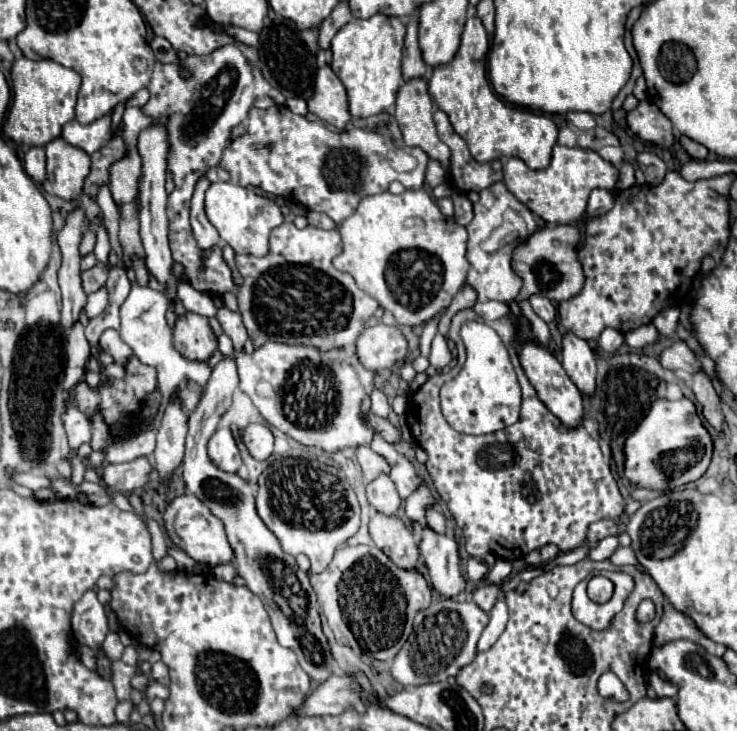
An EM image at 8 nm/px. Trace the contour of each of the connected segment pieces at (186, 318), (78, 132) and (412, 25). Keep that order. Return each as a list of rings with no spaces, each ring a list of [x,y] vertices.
[[[185,312],[173,326],[173,346],[187,360],[205,362],[217,350],[217,336],[205,316]]]
[[[111,114],[97,118],[91,124],[79,124],[77,120],[71,120],[63,126],[63,134],[61,134],[69,144],[85,150],[87,154],[93,154],[95,150],[99,150],[101,146],[105,146],[109,142],[109,138],[113,136],[111,130]]]
[[[413,18],[405,24],[407,32],[405,32],[405,44],[403,44],[403,78],[411,80],[417,76],[425,74],[425,62],[417,44],[417,28],[419,28],[419,20]]]

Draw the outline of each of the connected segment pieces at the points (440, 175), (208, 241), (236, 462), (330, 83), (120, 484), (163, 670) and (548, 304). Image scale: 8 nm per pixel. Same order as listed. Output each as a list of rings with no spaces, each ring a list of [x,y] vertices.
[[[429,160],[427,164],[427,172],[425,172],[425,182],[435,188],[439,184],[443,184],[447,180],[447,170],[441,166],[441,162],[437,160]]]
[[[203,176],[203,180],[197,182],[195,194],[193,194],[193,200],[191,200],[191,218],[189,220],[191,220],[195,242],[201,250],[209,250],[209,248],[213,248],[221,242],[217,230],[211,226],[211,222],[207,220],[205,210],[203,210],[203,194],[209,188],[209,184],[211,184],[209,178]]]
[[[227,426],[217,428],[215,434],[209,438],[207,454],[209,454],[209,460],[223,472],[235,474],[241,466],[241,454],[239,454],[235,438]]]
[[[325,66],[317,72],[315,92],[307,100],[307,108],[311,114],[337,126],[339,130],[343,130],[349,124],[351,114],[347,110],[345,86],[339,82],[339,78],[335,76],[335,72],[329,66]]]
[[[135,458],[123,464],[107,464],[101,470],[101,482],[111,492],[129,494],[149,482],[151,470],[153,466],[147,458]]]
[[[161,660],[153,664],[153,668],[151,668],[151,678],[157,680],[159,684],[163,684],[163,686],[169,686],[169,672],[167,672],[167,666],[165,666]]]
[[[531,296],[529,302],[531,302],[535,314],[537,314],[539,318],[543,318],[547,324],[555,320],[557,308],[555,308],[555,304],[553,304],[551,300],[547,300],[547,298],[543,298],[543,296]]]

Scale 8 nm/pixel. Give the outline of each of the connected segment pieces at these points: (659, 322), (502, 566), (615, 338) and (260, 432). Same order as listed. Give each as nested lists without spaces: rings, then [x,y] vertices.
[[[665,308],[661,310],[655,318],[653,318],[653,326],[657,328],[659,334],[663,336],[673,336],[675,328],[677,328],[677,320],[679,320],[679,308]]]
[[[497,560],[485,578],[491,584],[501,584],[509,574],[511,574],[511,562],[509,560]]]
[[[607,328],[603,330],[603,334],[599,336],[599,346],[607,352],[607,354],[615,354],[623,344],[623,334],[619,330]]]
[[[249,424],[241,438],[255,460],[267,460],[273,454],[273,434],[265,424]]]

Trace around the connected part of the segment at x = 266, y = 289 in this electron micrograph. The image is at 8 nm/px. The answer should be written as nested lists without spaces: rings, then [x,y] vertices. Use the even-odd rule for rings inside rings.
[[[283,222],[271,232],[271,250],[267,256],[235,256],[245,280],[237,294],[239,312],[255,348],[269,340],[313,346],[317,350],[347,348],[357,342],[365,320],[373,316],[379,304],[357,288],[351,274],[331,266],[339,250],[341,238],[337,230],[319,230],[315,226],[299,230],[293,222]]]

